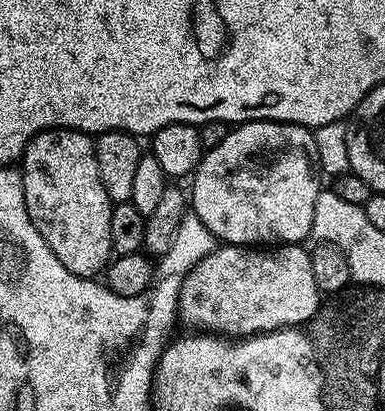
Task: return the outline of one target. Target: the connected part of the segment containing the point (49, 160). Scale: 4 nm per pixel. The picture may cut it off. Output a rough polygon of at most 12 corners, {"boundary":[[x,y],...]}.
{"boundary":[[51,127],[19,170],[27,213],[71,273],[100,276],[115,204],[94,140]]}

